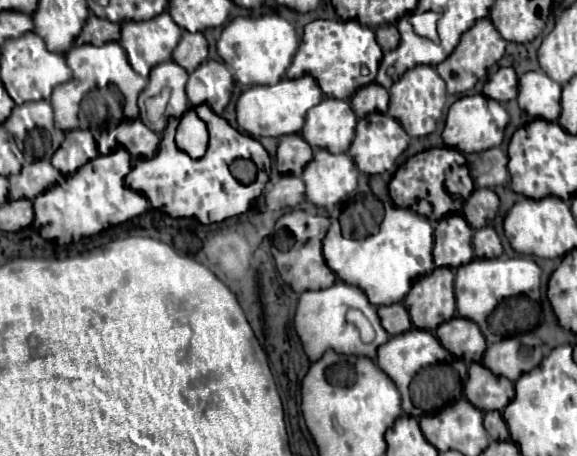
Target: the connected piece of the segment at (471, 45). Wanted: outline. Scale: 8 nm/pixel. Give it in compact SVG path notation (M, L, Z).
M484 17L484 19L478 19L478 21L462 35L458 47L450 53L448 59L444 59L444 61L436 67L436 71L438 71L440 77L446 81L448 93L452 93L452 95L456 95L456 93L466 93L466 91L470 91L470 89L476 85L478 77L480 77L488 67L492 67L494 63L498 63L498 61L502 59L504 49L506 49L506 41L504 41L502 35L498 33L498 29L492 25L492 21L490 21L488 17Z

